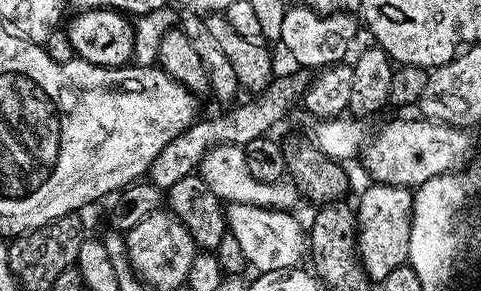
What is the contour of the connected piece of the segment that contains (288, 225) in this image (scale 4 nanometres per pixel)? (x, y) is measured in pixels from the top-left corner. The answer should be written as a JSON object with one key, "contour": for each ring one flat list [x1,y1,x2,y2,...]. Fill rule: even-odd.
{"contour":[[230,204,225,211,225,223,227,231,235,235,239,242,239,247,243,250,246,262,250,266,254,265,257,273,266,273,267,271,279,271,280,269,298,268,307,257,307,229,303,224,293,218,294,214,282,209,264,209,258,205,232,205]]}

